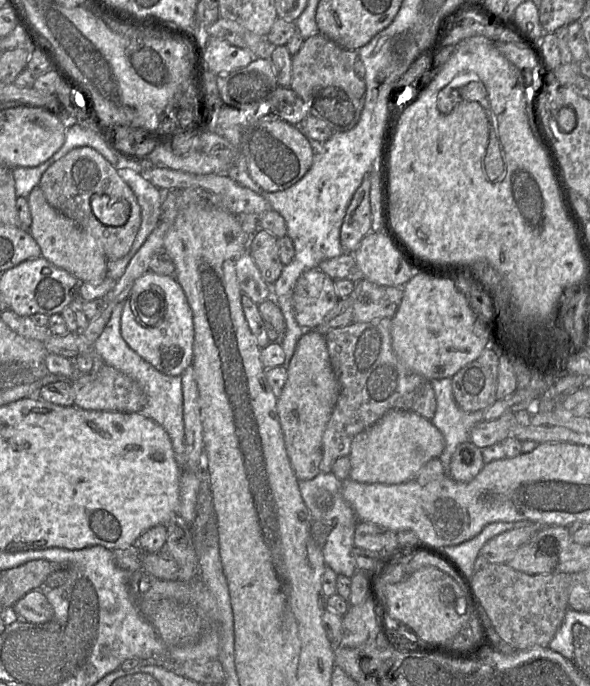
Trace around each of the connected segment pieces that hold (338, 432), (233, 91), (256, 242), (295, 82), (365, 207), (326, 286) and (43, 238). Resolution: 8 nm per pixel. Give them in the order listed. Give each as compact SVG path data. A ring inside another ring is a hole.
M384 317L370 322L353 322L324 335L340 391L322 435L320 472L330 473L336 459L350 454L353 438L387 411L413 411L428 420L435 414L436 398L431 381L410 372L399 362L392 349L390 328L391 318Z
M254 59L249 65L216 76L224 105L241 107L268 102L278 83L270 59Z
M258 228L251 236L249 253L263 280L268 285L273 285L284 266L279 258L277 238L268 231Z
M321 33L304 40L299 51L292 56L290 89L306 103L307 113L324 121L333 132L352 129L364 107L366 84L354 71L354 62L357 58L357 51L344 49Z
M370 172L366 173L347 207L341 229L340 244L344 252L353 252L371 231Z
M318 267L307 270L300 275L293 289L292 307L295 319L304 330L313 330L336 306L338 300L334 280L329 275Z
M38 186L30 192L27 201L32 217L29 232L39 245L41 256L56 267L69 272L80 282L102 282L106 278L108 261L94 237L51 207Z

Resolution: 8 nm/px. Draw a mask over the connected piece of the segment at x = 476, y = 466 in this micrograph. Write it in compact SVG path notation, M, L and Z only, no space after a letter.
M471 441L459 444L452 454L449 476L462 483L472 481L485 465L482 450Z

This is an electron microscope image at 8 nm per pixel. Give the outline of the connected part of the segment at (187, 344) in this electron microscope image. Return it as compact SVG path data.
M147 271L134 282L124 301L121 336L159 372L168 376L183 374L193 361L194 324L192 309L175 277Z

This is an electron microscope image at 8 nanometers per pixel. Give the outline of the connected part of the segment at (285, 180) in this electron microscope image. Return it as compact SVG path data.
M276 115L260 116L248 125L240 141L251 179L263 190L277 192L299 181L310 169L316 148L323 144L309 139L300 127L292 125Z

